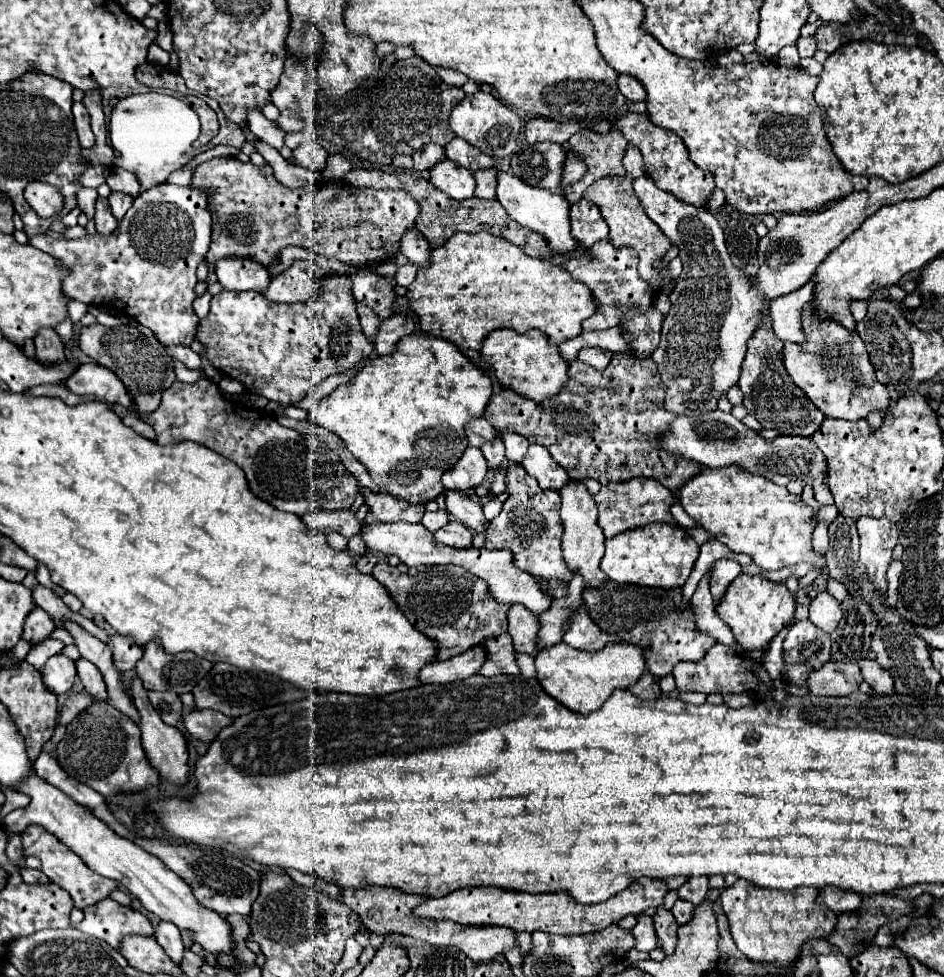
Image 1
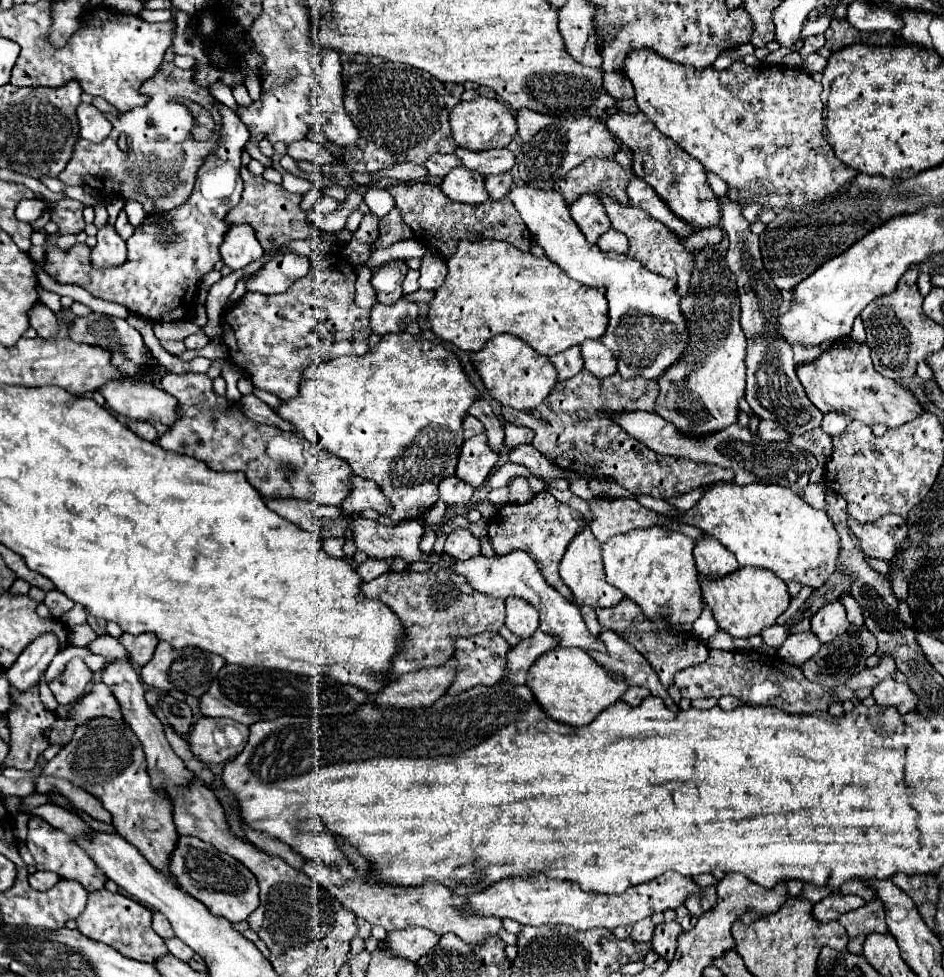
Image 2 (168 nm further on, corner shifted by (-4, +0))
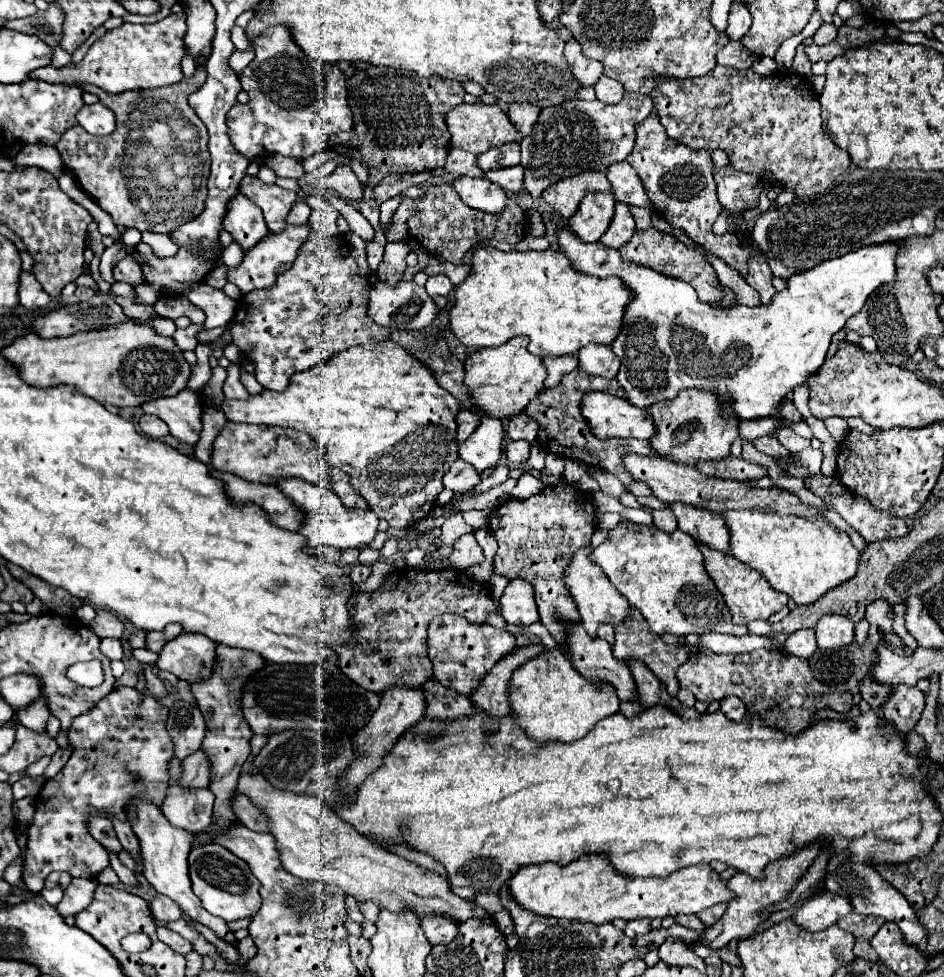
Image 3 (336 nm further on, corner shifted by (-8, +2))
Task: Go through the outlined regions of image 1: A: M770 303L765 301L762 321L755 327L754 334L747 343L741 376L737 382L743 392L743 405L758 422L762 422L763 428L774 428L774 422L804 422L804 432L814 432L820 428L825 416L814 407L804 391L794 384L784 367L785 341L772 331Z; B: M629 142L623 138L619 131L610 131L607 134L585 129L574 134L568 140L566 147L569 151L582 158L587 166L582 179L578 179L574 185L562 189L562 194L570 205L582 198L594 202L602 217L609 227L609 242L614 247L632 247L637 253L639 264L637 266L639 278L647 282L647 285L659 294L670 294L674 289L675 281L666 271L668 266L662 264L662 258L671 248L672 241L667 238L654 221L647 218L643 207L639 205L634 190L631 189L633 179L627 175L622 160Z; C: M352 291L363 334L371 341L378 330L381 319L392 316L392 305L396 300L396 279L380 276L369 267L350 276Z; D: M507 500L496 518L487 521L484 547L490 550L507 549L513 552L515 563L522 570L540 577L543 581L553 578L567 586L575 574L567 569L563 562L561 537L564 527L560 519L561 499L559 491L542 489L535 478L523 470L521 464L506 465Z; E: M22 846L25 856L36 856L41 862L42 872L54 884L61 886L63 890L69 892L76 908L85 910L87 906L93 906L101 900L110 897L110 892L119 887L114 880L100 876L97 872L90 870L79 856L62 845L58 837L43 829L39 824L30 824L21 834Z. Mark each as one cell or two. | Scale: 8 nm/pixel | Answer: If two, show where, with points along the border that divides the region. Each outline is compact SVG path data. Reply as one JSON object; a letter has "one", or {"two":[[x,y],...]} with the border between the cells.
{"A":"one","B":{"two":[[626,176],[600,177],[584,189],[583,197]]},"C":{"two":[[357,302],[366,303],[381,318]]},"D":"one","E":"one"}

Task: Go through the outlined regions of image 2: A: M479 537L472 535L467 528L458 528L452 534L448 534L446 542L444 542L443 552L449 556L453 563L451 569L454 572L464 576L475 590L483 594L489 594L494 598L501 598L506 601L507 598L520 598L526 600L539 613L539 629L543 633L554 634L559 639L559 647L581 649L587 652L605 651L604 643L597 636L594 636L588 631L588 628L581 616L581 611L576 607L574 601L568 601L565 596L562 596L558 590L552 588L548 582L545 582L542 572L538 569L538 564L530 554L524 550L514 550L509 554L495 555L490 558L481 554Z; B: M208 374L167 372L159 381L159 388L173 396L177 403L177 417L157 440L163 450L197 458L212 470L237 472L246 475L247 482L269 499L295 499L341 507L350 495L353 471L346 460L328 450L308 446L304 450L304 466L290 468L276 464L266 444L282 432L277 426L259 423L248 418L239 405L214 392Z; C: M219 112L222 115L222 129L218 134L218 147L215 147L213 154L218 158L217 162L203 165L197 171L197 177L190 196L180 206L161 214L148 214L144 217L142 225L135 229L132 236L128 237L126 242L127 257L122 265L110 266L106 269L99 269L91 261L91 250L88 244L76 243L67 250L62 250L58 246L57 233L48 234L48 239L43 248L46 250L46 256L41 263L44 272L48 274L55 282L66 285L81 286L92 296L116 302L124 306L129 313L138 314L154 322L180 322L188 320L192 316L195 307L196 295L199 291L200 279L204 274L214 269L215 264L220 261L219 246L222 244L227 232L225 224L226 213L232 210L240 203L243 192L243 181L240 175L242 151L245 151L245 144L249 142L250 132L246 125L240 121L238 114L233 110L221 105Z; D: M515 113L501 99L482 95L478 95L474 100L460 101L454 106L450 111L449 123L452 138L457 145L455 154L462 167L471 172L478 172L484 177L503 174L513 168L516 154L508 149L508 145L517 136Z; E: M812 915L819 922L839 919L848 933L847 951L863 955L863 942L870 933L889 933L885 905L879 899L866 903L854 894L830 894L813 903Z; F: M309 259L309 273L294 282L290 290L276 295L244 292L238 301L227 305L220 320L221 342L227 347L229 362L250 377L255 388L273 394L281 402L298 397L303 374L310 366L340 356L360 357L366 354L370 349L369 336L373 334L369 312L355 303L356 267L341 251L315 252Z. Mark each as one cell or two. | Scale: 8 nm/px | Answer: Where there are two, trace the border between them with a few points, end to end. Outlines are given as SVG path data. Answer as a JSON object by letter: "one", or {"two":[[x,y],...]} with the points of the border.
{"A":{"two":[[480,554],[465,560],[457,558],[452,560]]},"B":"one","C":"one","D":{"two":[[457,147],[461,146],[475,150],[507,147]]},"E":{"two":[[867,903],[864,903],[859,908],[847,911],[839,919]]},"F":"one"}

